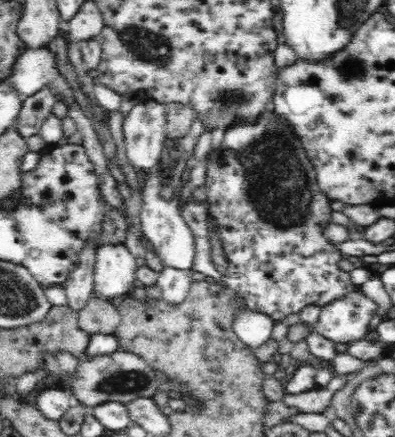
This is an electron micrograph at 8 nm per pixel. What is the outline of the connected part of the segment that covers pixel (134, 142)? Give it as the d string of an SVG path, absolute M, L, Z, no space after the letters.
M144 96L126 113L123 121L124 145L127 159L142 177L159 162L161 151L168 146L167 104Z

